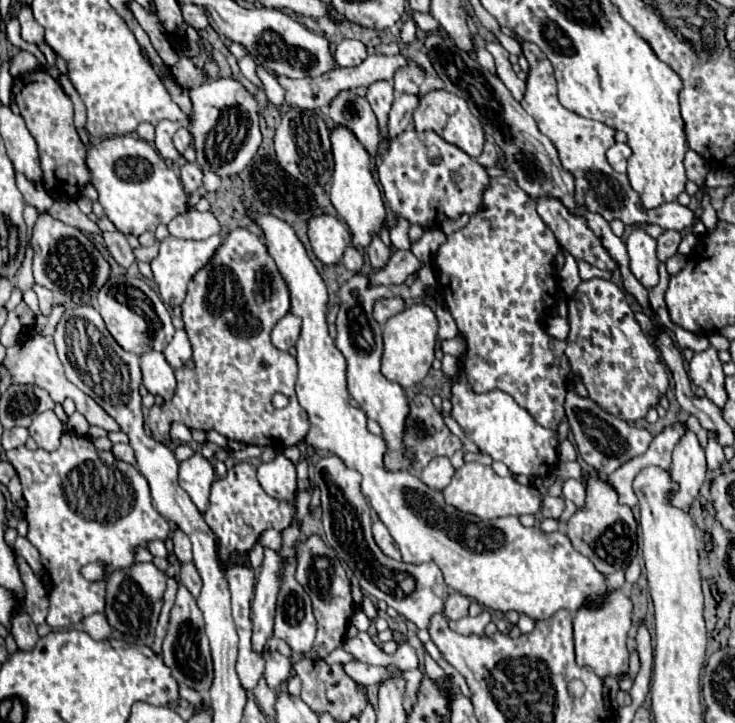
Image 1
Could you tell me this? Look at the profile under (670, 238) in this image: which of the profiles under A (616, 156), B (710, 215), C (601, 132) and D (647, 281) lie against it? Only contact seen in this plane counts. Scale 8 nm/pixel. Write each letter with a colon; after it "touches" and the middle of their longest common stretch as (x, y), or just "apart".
A: apart
B: apart
C: touches (672, 229)
D: touches (655, 250)

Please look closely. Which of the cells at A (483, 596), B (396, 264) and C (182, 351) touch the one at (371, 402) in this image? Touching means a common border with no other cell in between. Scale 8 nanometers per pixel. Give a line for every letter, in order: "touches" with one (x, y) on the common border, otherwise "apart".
A: touches (346, 367)
B: touches (383, 285)
C: apart

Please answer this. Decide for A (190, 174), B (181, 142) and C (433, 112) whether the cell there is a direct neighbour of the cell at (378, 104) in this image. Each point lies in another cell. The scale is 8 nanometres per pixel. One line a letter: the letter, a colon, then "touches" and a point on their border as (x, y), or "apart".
A: apart
B: apart
C: apart

